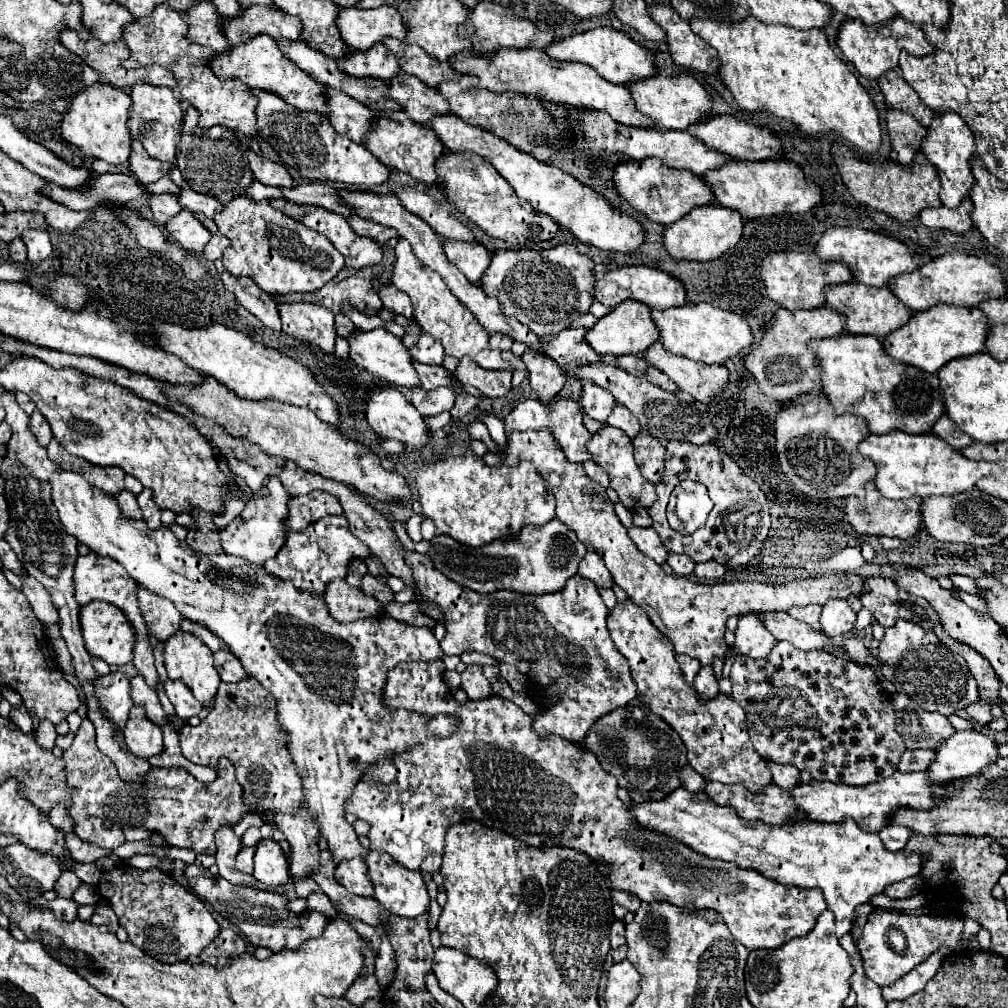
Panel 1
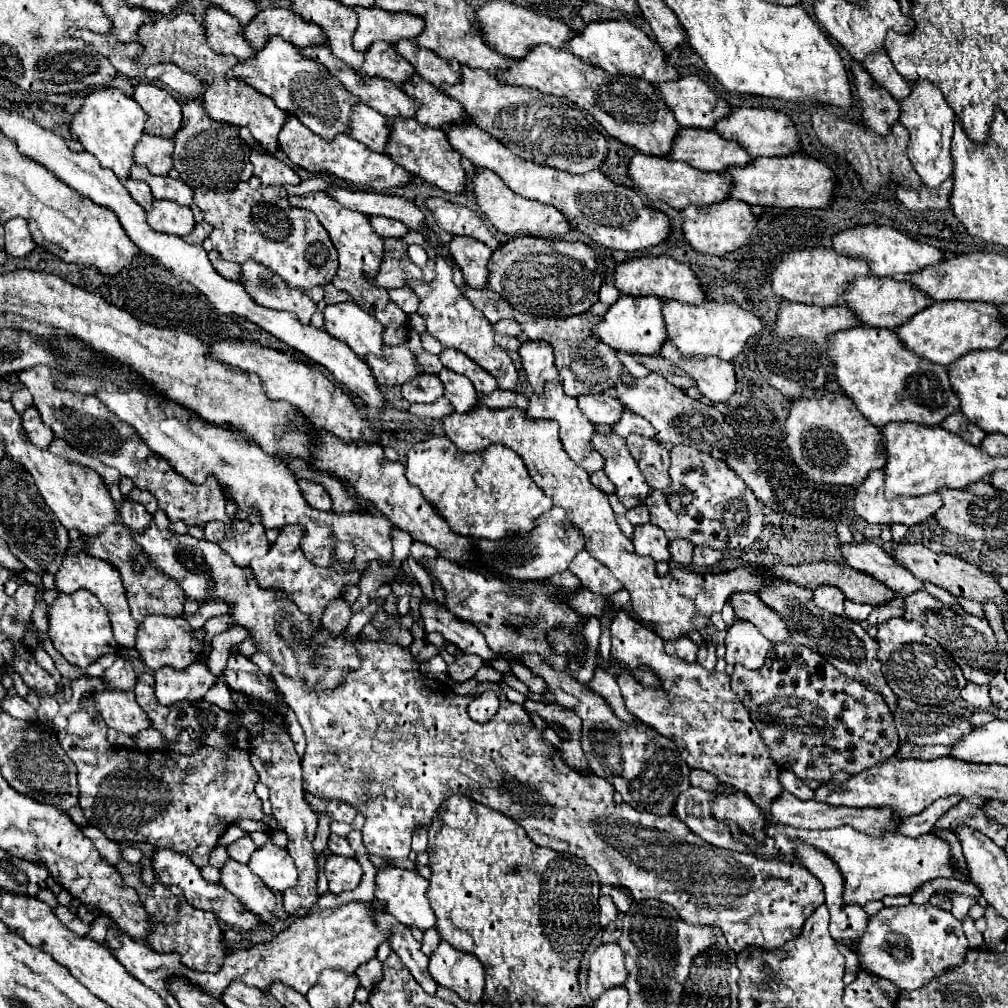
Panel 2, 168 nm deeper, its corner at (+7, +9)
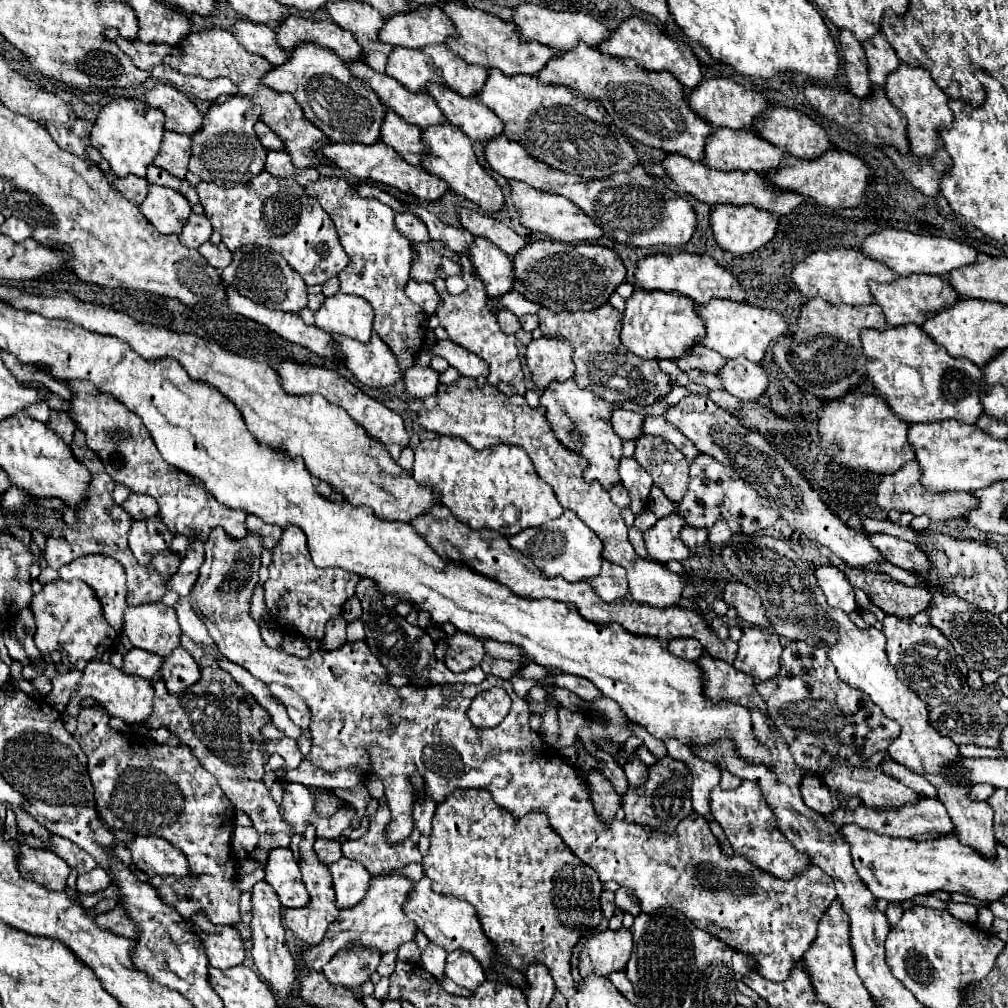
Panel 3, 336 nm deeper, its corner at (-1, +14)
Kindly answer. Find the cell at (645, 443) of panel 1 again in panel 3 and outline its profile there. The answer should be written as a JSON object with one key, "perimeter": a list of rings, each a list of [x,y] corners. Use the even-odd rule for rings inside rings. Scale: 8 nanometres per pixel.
{"perimeter":[[[640,434],[636,440],[634,458],[652,476],[654,484],[672,500],[680,502],[688,490],[688,466],[690,462],[676,450],[676,446],[664,442],[660,436]]]}

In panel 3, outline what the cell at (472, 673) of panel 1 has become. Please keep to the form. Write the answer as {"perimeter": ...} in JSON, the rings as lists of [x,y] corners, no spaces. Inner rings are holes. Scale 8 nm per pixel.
{"perimeter":[[[456,634],[450,642],[450,650],[446,654],[446,666],[452,672],[466,672],[478,666],[484,658],[484,644],[470,634]]]}

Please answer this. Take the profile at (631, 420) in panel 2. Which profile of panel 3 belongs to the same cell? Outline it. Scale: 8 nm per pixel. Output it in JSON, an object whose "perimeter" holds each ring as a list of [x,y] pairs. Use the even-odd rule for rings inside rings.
{"perimeter":[[[646,416],[644,422],[642,422],[642,432],[660,436],[666,442],[672,442],[688,460],[694,458],[694,454],[698,452],[698,448],[680,430],[676,430],[672,424],[668,424],[664,420],[664,416]]]}

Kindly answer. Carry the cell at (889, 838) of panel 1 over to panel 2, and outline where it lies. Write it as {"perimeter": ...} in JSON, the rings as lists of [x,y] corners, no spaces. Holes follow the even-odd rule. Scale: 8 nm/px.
{"perimeter":[[[952,795],[948,799],[938,799],[936,803],[932,803],[926,811],[922,811],[920,815],[914,815],[914,817],[908,817],[908,819],[902,819],[900,821],[900,827],[898,831],[902,835],[908,835],[908,837],[920,837],[924,833],[930,833],[932,827],[936,825],[936,819],[940,819],[940,815],[944,815],[950,807],[954,807],[956,803],[960,803],[960,795]]]}

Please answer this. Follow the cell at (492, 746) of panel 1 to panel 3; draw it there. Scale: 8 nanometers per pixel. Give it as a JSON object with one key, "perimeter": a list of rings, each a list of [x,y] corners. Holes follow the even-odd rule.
{"perimeter":[[[222,528],[212,530],[210,536],[208,536],[208,540],[206,540],[206,560],[204,560],[204,564],[202,564],[202,568],[200,568],[198,582],[196,582],[196,586],[194,586],[194,590],[192,590],[192,594],[190,594],[190,604],[192,604],[192,608],[196,610],[196,614],[200,614],[202,622],[206,624],[206,628],[208,628],[208,632],[210,632],[210,636],[212,636],[212,640],[216,642],[218,650],[220,650],[226,658],[230,658],[232,662],[236,662],[236,664],[240,664],[242,668],[246,668],[246,670],[248,670],[252,676],[256,676],[258,680],[262,680],[262,682],[266,682],[266,684],[272,684],[272,682],[284,684],[284,686],[296,690],[296,692],[304,698],[304,702],[306,702],[308,708],[310,708],[310,734],[312,734],[312,750],[310,750],[310,754],[306,756],[308,762],[312,762],[316,768],[320,768],[320,770],[324,770],[324,772],[328,772],[328,774],[332,774],[332,772],[336,772],[336,770],[342,770],[342,768],[358,768],[366,778],[368,778],[368,776],[378,776],[378,778],[380,778],[380,782],[384,784],[384,796],[386,796],[386,800],[388,800],[388,808],[390,808],[390,814],[392,814],[392,816],[390,816],[390,822],[388,822],[388,826],[386,826],[386,830],[384,830],[384,836],[388,838],[390,844],[404,842],[404,840],[412,834],[412,830],[414,830],[412,806],[414,806],[414,802],[416,802],[416,788],[414,788],[414,784],[410,782],[410,776],[412,776],[412,774],[420,774],[420,776],[422,776],[422,780],[424,780],[424,792],[426,792],[426,796],[430,796],[436,804],[444,802],[444,798],[446,798],[450,792],[454,792],[456,788],[482,788],[482,790],[488,790],[488,792],[492,794],[494,802],[496,802],[500,808],[508,810],[514,818],[522,818],[524,814],[538,812],[538,810],[540,810],[542,814],[546,814],[548,820],[550,820],[552,830],[554,830],[554,832],[564,840],[564,844],[566,844],[566,846],[568,846],[568,848],[570,848],[570,850],[572,850],[572,852],[574,852],[582,862],[588,862],[588,866],[592,866],[592,868],[598,872],[600,882],[614,880],[614,882],[618,882],[620,886],[632,888],[632,890],[636,892],[636,896],[638,896],[638,900],[640,900],[640,908],[642,908],[642,912],[652,912],[652,910],[656,910],[656,908],[660,908],[660,906],[672,906],[672,908],[680,910],[680,912],[682,912],[682,914],[684,914],[684,916],[686,916],[694,926],[698,926],[698,928],[702,928],[702,930],[708,930],[712,936],[720,938],[722,942],[728,942],[728,946],[732,946],[734,950],[756,956],[756,960],[758,960],[758,974],[762,974],[764,978],[774,980],[774,982],[784,982],[784,980],[790,976],[790,970],[792,970],[792,966],[796,966],[796,962],[800,960],[800,954],[804,954],[804,950],[806,950],[806,948],[812,944],[812,940],[816,938],[816,926],[818,926],[820,916],[822,916],[824,910],[830,906],[830,902],[836,898],[834,882],[832,882],[832,878],[828,878],[828,874],[824,874],[824,872],[822,872],[820,868],[816,868],[816,866],[808,866],[804,872],[796,874],[794,878],[790,878],[790,880],[782,880],[782,878],[776,878],[776,876],[772,876],[772,874],[768,874],[768,872],[764,872],[764,870],[758,870],[758,868],[756,868],[752,862],[748,862],[744,856],[738,856],[738,854],[726,856],[726,854],[722,852],[722,848],[720,848],[716,836],[712,834],[712,830],[710,830],[706,818],[700,816],[698,812],[688,814],[688,816],[686,816],[686,818],[676,826],[676,834],[664,834],[664,830],[660,830],[660,828],[634,824],[634,822],[628,822],[626,818],[622,818],[622,820],[614,818],[610,824],[602,822],[602,820],[598,818],[594,806],[592,806],[592,800],[590,800],[590,792],[588,792],[588,784],[586,784],[586,780],[580,776],[580,772],[578,772],[578,770],[576,770],[576,768],[574,768],[574,766],[572,766],[564,756],[560,756],[560,752],[558,752],[556,748],[548,748],[548,746],[544,744],[544,740],[540,738],[540,734],[534,732],[534,730],[530,728],[530,724],[528,724],[528,718],[530,718],[528,702],[526,702],[524,698],[520,698],[520,696],[516,696],[516,702],[512,702],[512,708],[510,708],[508,716],[504,718],[504,722],[500,722],[500,724],[494,726],[494,728],[476,728],[476,726],[468,720],[466,710],[468,710],[472,698],[482,690],[482,684],[480,684],[480,686],[448,684],[448,686],[420,686],[420,688],[418,688],[418,686],[400,686],[400,688],[398,688],[398,686],[392,686],[392,684],[388,682],[390,672],[388,672],[388,670],[382,666],[382,662],[380,662],[380,660],[370,652],[366,640],[348,642],[346,646],[342,646],[342,648],[338,648],[338,650],[318,650],[318,652],[310,654],[310,658],[296,658],[296,656],[286,654],[282,648],[268,648],[268,646],[264,644],[262,636],[260,636],[260,628],[258,628],[258,624],[256,624],[256,622],[252,620],[252,616],[250,616],[250,598],[252,598],[252,594],[254,594],[254,586],[258,584],[260,552],[262,552],[262,536],[260,536],[258,532],[248,532],[244,538],[228,538],[228,534],[226,534]]]}

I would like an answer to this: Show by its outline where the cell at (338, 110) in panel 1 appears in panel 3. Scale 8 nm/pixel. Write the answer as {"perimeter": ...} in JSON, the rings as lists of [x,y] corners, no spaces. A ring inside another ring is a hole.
{"perimeter":[[[390,108],[384,114],[384,124],[380,130],[380,140],[392,146],[408,164],[420,164],[420,154],[426,150],[420,140],[420,128],[404,122],[396,112]]]}

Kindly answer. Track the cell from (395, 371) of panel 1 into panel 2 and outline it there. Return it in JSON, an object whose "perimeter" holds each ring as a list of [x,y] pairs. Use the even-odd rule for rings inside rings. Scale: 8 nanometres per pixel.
{"perimeter":[[[354,301],[328,305],[324,309],[324,331],[344,341],[356,355],[382,355],[384,327],[364,313]]]}

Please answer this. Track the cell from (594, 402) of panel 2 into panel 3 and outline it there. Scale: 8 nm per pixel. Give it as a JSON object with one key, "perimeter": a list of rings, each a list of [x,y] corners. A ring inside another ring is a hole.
{"perimeter":[[[624,408],[612,410],[612,416],[610,416],[614,432],[620,438],[628,438],[628,440],[634,440],[640,436],[640,422],[642,420],[644,420],[644,416],[630,412],[630,410],[624,410]]]}

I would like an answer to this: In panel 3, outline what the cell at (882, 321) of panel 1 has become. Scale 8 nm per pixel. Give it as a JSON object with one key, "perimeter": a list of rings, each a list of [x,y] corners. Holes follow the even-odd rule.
{"perimeter":[[[912,274],[906,278],[896,278],[890,284],[880,284],[870,280],[868,286],[870,286],[874,302],[882,308],[888,326],[904,326],[904,324],[922,326],[922,322],[928,316],[938,314],[938,310],[944,310],[958,300],[956,290],[946,282],[946,278],[932,276],[932,274]]]}

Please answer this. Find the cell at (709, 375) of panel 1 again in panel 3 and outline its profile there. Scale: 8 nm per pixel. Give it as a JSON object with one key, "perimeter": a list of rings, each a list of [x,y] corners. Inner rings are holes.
{"perimeter":[[[746,358],[728,360],[726,366],[718,370],[718,378],[722,380],[724,390],[740,400],[754,400],[762,396],[768,386],[766,372]]]}

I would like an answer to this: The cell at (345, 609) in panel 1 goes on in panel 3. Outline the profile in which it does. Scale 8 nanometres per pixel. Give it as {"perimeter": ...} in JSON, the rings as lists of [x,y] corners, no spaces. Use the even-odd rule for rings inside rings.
{"perimeter":[[[342,614],[334,616],[326,624],[326,636],[324,636],[324,648],[326,650],[338,650],[346,644],[346,620]]]}

